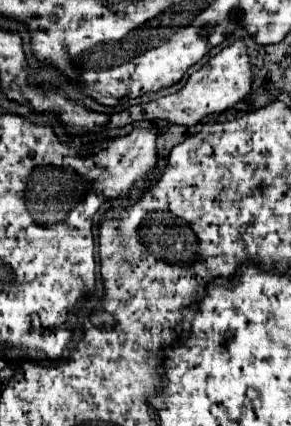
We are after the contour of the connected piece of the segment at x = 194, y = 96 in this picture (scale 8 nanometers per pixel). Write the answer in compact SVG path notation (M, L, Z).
M237 39L237 41L233 41L233 45L225 47L221 53L211 57L199 71L191 73L191 77L187 79L183 89L179 89L177 93L165 95L165 97L149 101L149 103L133 105L127 111L117 113L117 125L135 123L135 121L167 119L171 123L189 127L189 125L195 125L197 121L201 121L205 115L223 113L225 109L239 103L251 91L251 85L253 85L253 65L251 65L251 59L247 53L247 45L243 39Z

